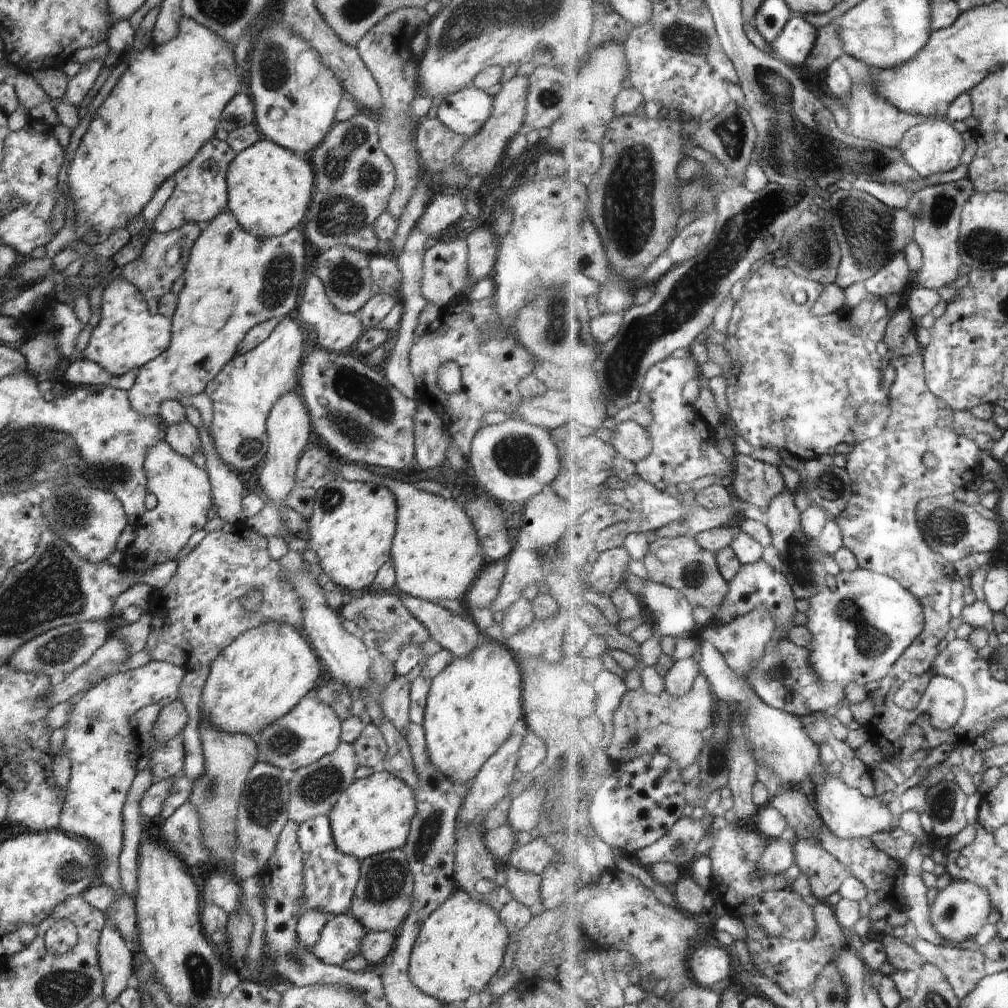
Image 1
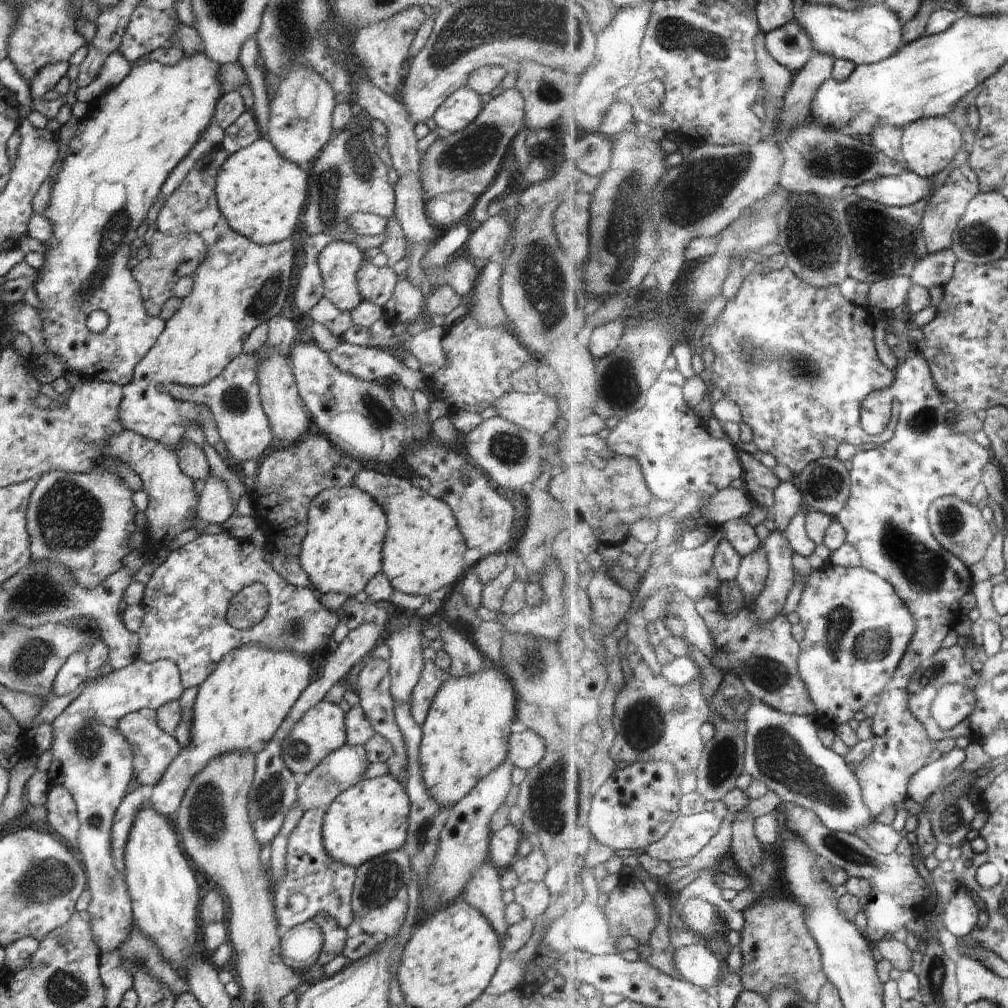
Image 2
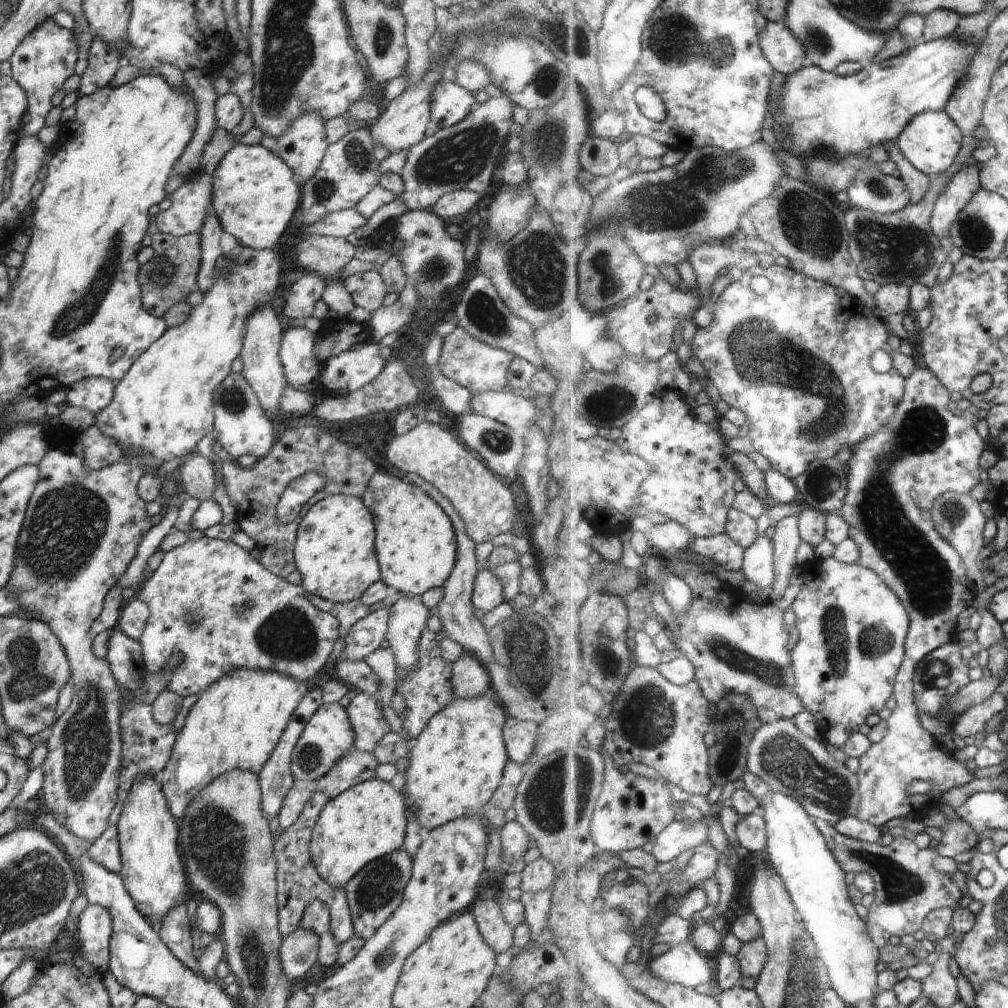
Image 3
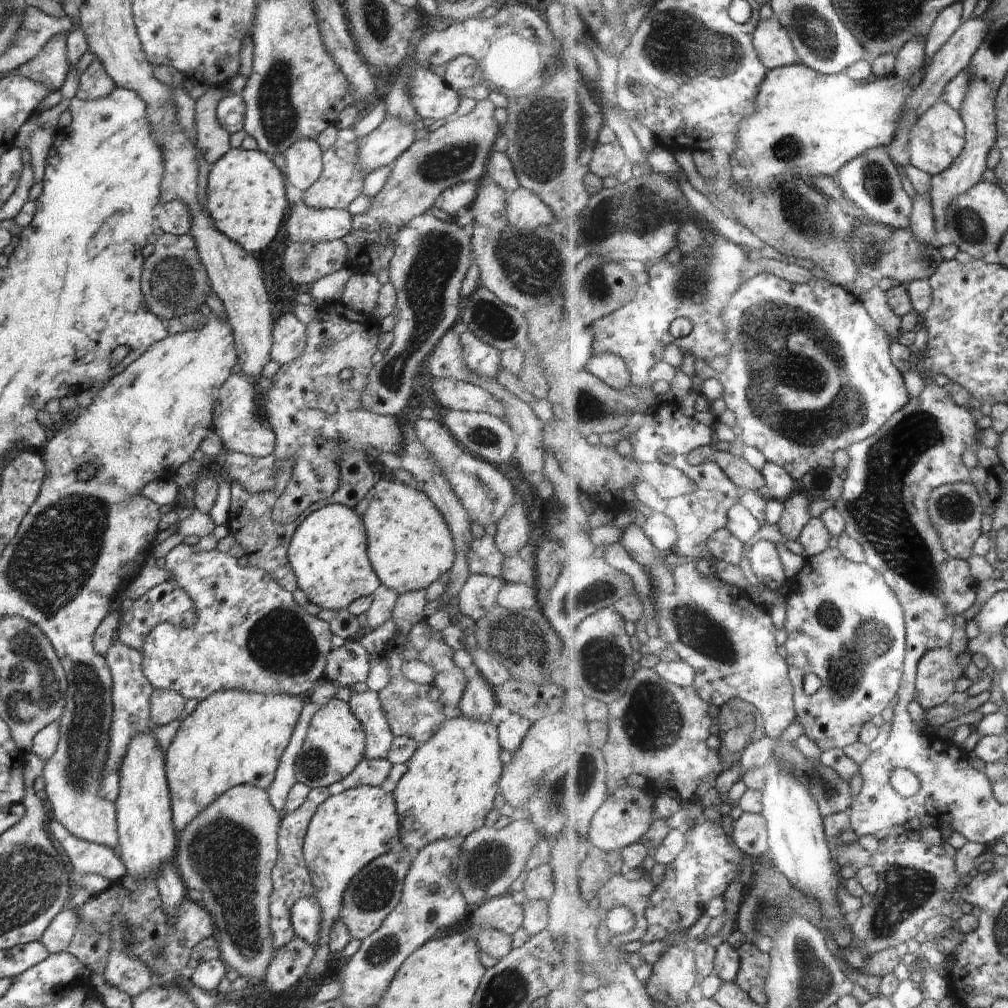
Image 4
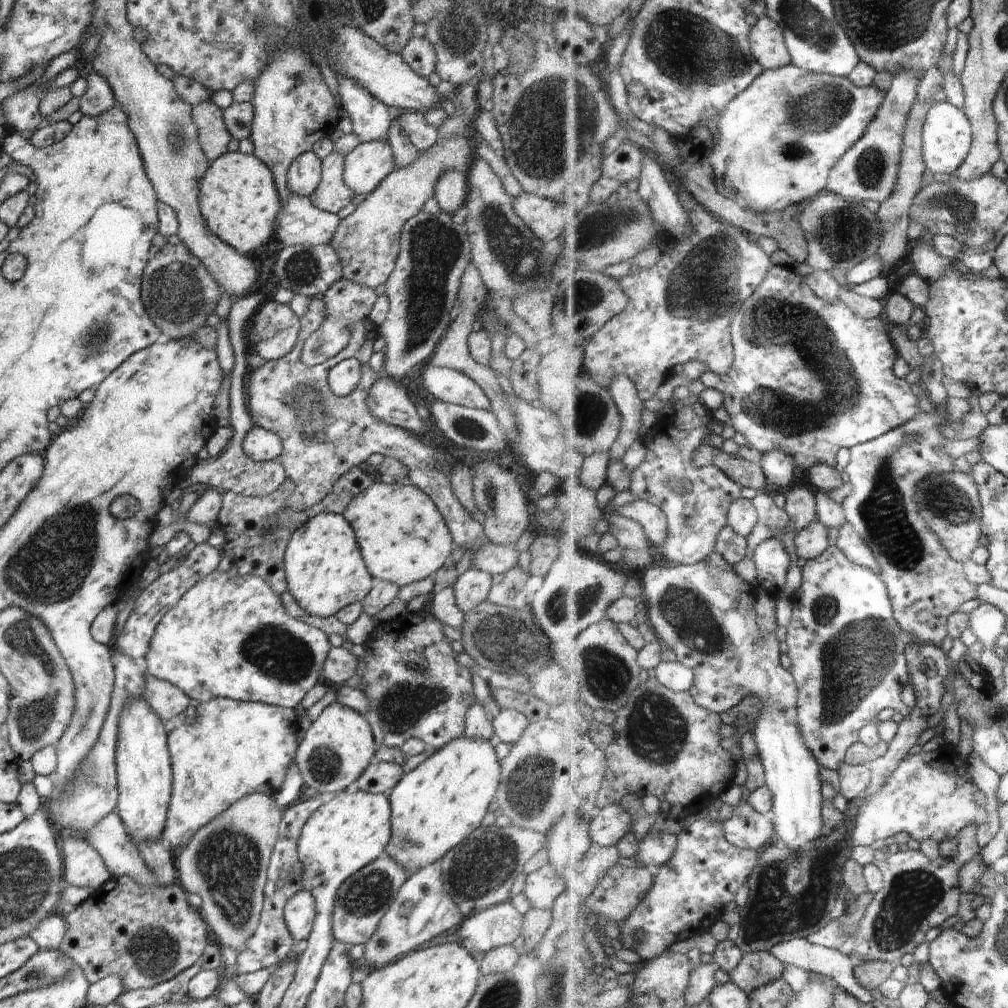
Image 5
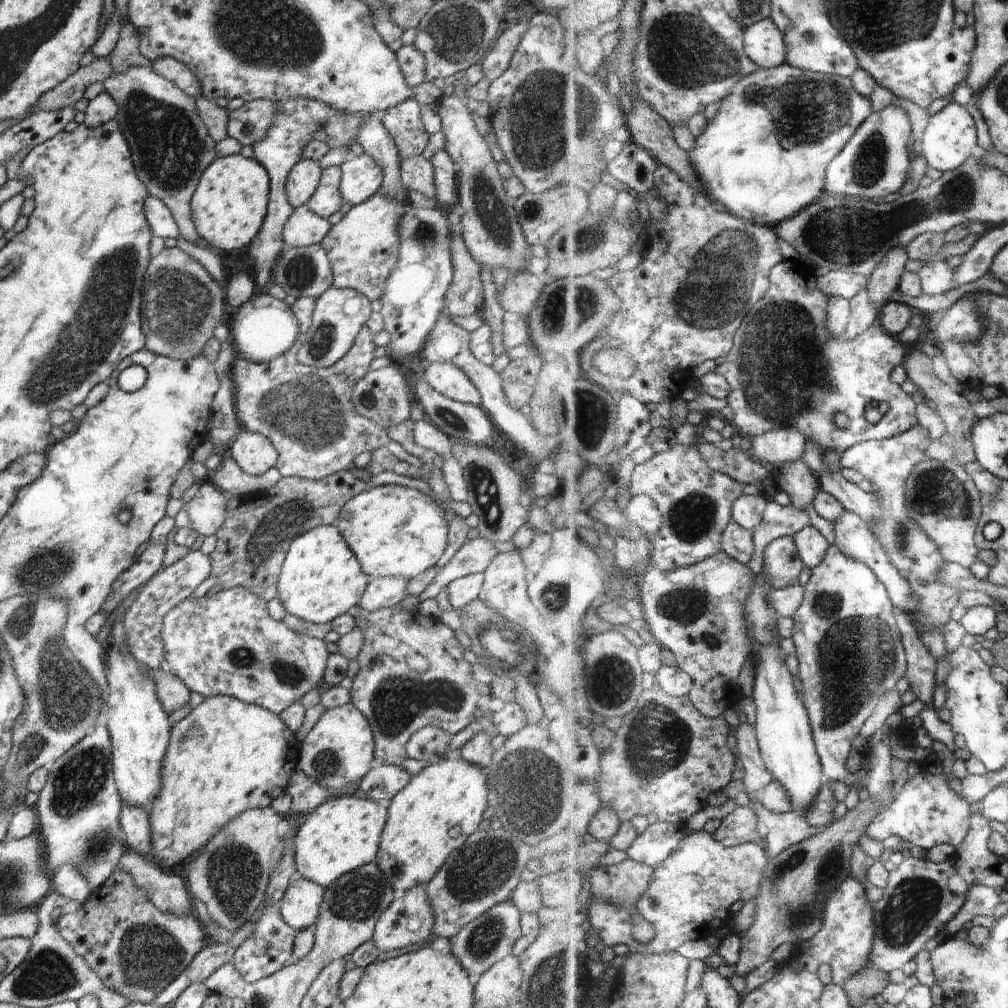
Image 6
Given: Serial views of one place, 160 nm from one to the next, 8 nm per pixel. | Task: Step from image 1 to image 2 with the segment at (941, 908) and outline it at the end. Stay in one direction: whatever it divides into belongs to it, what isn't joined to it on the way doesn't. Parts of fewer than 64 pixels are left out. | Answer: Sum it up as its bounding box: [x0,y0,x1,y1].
[944,892,980,938]

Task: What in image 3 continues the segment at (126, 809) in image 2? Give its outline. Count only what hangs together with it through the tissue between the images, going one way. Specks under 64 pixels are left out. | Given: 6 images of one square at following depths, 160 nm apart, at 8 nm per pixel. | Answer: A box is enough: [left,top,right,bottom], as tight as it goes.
[87,826,121,874]

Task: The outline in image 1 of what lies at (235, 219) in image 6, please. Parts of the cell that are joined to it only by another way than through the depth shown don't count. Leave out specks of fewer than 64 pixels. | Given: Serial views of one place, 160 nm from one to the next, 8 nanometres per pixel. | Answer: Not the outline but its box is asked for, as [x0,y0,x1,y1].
[225,138,315,238]

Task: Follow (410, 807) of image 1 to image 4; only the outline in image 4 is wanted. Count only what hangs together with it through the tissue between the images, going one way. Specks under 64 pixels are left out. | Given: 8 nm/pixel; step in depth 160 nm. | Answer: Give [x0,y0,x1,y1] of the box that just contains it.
[294,785,400,1000]

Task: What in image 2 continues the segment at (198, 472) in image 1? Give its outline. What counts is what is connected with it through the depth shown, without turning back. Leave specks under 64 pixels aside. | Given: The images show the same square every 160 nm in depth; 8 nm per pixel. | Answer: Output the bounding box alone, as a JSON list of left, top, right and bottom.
[103,431,199,554]

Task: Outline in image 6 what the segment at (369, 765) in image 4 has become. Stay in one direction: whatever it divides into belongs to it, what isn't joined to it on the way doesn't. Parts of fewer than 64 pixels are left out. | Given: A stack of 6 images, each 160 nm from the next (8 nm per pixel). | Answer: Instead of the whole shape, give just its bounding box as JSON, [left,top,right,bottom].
[360,765,411,802]

